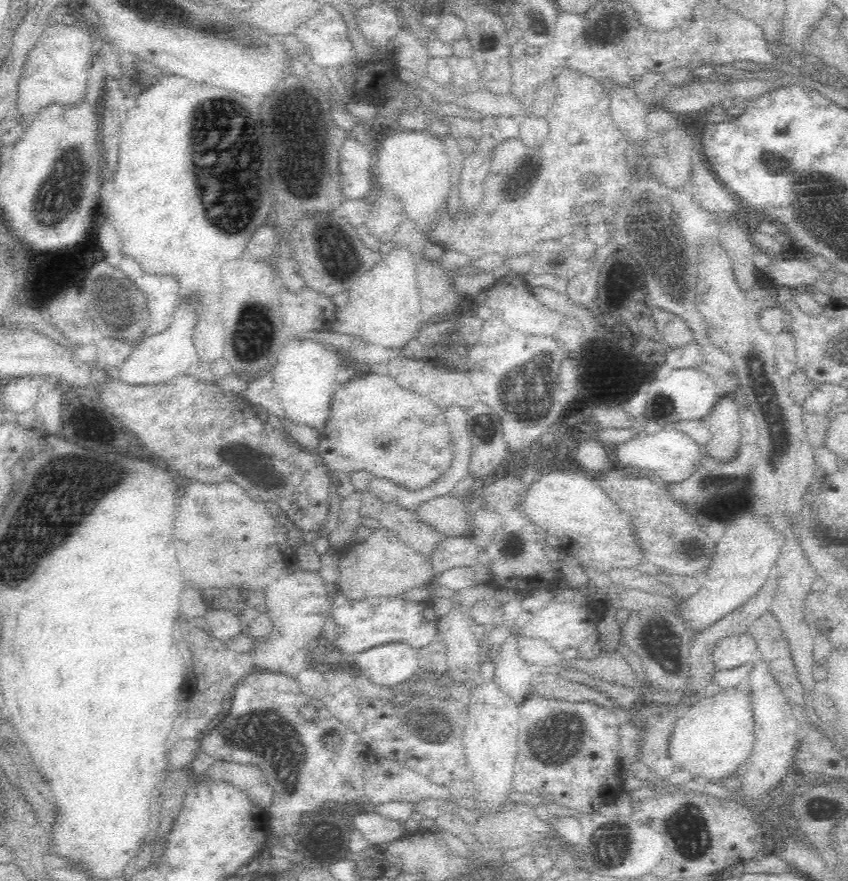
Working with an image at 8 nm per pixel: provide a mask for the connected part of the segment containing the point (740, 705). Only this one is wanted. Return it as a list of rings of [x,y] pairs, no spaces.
[[[730,688],[728,692],[718,694],[716,698],[706,698],[696,702],[696,708],[690,708],[676,724],[674,734],[672,734],[672,744],[670,744],[670,758],[680,766],[688,768],[688,772],[706,776],[708,780],[718,780],[734,774],[742,762],[746,762],[752,754],[754,746],[754,720],[752,720],[752,702],[750,702],[750,692],[748,690],[738,690]]]

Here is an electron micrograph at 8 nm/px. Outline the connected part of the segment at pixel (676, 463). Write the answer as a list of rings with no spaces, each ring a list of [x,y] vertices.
[[[660,430],[656,434],[638,433],[633,440],[610,447],[612,460],[610,470],[620,470],[625,476],[633,476],[636,480],[648,479],[652,474],[667,486],[672,486],[694,476],[694,472],[702,464],[700,452],[698,446],[688,436],[676,430]]]

